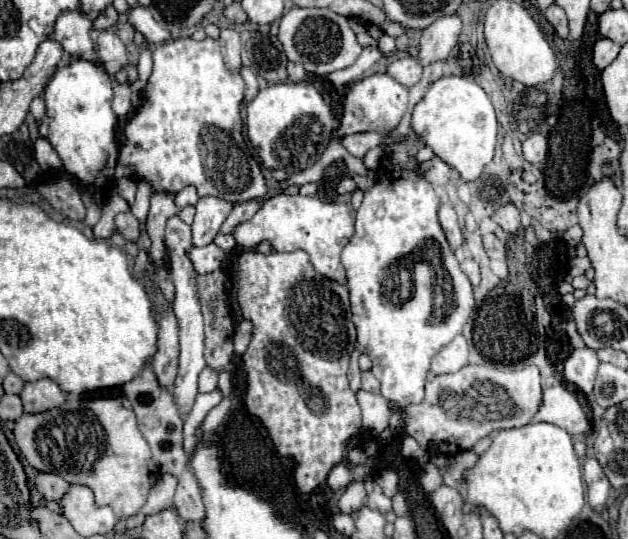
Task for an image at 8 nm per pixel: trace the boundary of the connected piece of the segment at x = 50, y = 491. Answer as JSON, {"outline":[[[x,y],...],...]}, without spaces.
{"outline":[[[44,471],[36,473],[34,483],[36,483],[36,489],[44,495],[44,499],[52,499],[52,501],[60,501],[62,495],[66,493],[68,485],[70,485],[60,475],[56,475],[56,473],[44,473]]]}

